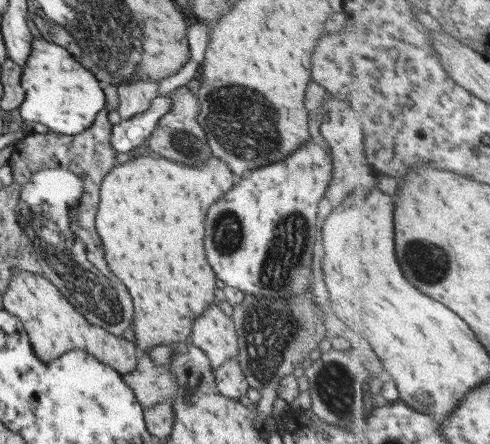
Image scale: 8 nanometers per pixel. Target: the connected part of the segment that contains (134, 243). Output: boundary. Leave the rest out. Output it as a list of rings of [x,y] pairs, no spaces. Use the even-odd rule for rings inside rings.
[[[158,155],[138,156],[117,164],[103,177],[99,187],[94,229],[104,247],[108,271],[128,287],[132,297],[134,317],[130,327],[139,352],[150,351],[156,345],[188,342],[192,321],[212,304],[216,277],[204,259],[204,217],[208,207],[220,199],[234,183],[234,175],[218,157],[208,157],[206,163],[184,167],[176,161]]]

